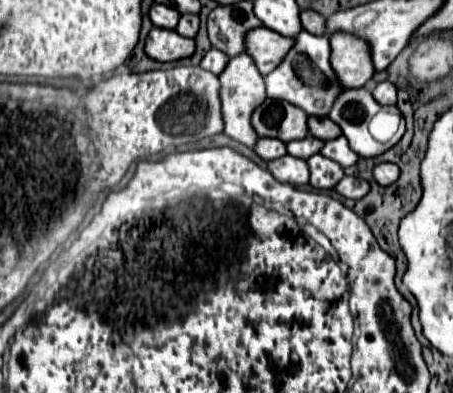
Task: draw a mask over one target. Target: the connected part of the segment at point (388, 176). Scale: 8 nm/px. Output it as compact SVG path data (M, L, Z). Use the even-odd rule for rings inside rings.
M382 162L382 164L374 166L372 176L374 176L374 180L376 180L380 186L390 186L390 184L400 176L400 168L398 168L396 164Z

